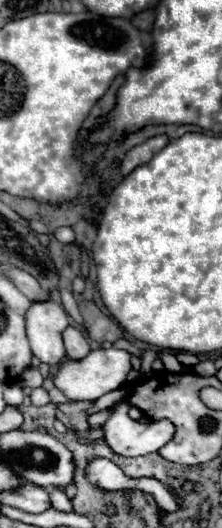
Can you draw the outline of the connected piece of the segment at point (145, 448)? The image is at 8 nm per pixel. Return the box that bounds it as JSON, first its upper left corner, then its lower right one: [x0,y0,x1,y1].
[104,399,176,456]

